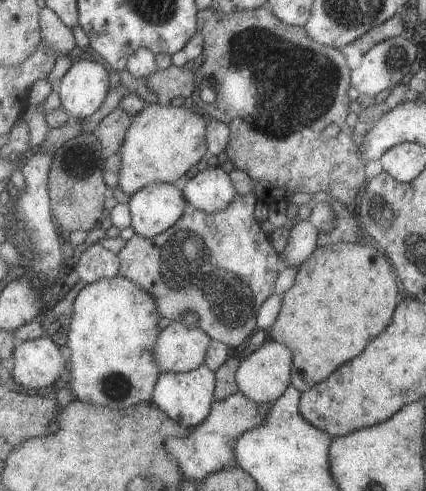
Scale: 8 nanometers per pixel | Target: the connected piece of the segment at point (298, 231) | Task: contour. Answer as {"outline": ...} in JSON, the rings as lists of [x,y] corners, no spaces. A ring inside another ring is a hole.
{"outline":[[[308,219],[295,221],[286,233],[284,260],[289,266],[298,266],[312,253],[316,246],[316,228]]]}

